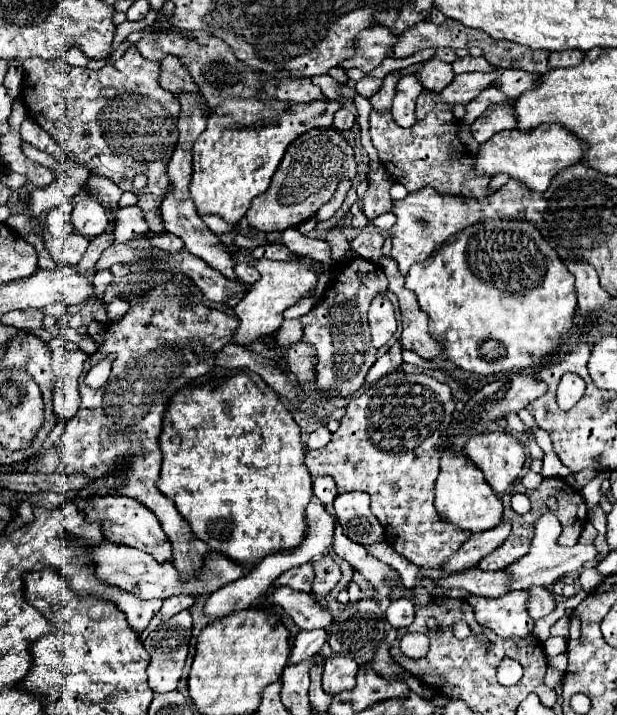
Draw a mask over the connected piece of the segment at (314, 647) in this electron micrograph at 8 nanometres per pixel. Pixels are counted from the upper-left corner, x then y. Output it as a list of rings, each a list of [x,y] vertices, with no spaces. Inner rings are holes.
[[[325,629],[301,631],[293,641],[293,651],[291,651],[289,663],[299,663],[299,661],[319,653],[325,641],[327,641],[327,631]]]

